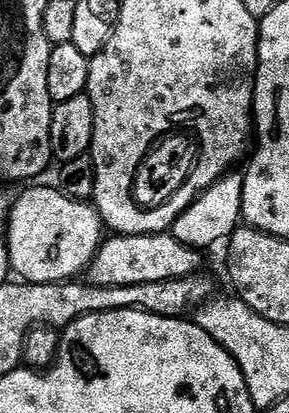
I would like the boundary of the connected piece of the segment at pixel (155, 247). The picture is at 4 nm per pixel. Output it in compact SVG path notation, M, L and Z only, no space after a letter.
M154 232L148 236L112 235L99 245L99 252L91 259L85 276L97 288L137 286L145 282L176 280L196 275L203 264L204 253L190 244L183 244L170 234Z

